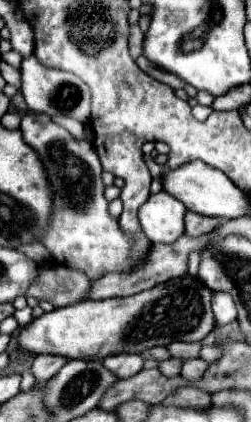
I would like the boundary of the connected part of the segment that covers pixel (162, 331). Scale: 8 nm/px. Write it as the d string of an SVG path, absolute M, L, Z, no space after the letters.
M181 276L127 298L83 300L47 312L21 328L19 348L29 354L55 354L91 362L123 352L141 354L153 346L169 346L177 340L203 340L215 326L209 304L211 296L213 292L199 278Z

